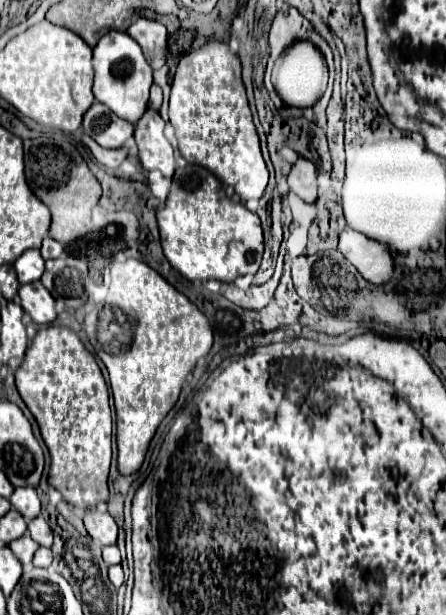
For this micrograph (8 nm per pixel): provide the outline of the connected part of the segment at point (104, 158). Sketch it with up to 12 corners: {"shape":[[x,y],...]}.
{"shape":[[88,135],[82,141],[102,165],[120,167],[128,149],[104,149]]}

